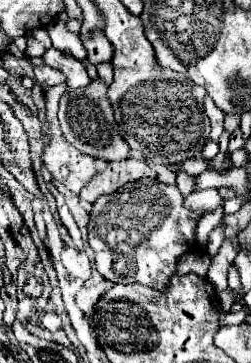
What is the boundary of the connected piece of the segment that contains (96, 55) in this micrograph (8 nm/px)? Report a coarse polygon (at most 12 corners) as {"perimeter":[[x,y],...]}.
{"perimeter":[[103,33],[83,39],[87,61],[111,63],[113,45]]}

